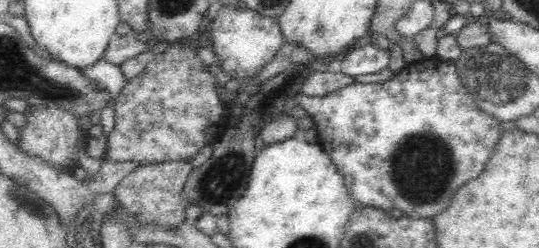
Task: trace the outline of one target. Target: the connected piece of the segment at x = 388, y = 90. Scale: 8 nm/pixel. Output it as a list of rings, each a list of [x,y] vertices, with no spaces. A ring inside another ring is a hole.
[[[438,55],[423,57],[422,60],[406,64],[398,73],[394,73],[392,79],[383,83],[354,83],[322,97],[307,97],[300,94],[296,95],[295,99],[298,101],[298,105],[306,109],[308,115],[313,118],[316,143],[323,147],[332,164],[342,174],[344,185],[348,188],[350,195],[358,203],[358,206],[372,206],[387,212],[400,209],[404,216],[412,218],[433,218],[442,213],[450,205],[456,192],[465,183],[476,179],[484,171],[486,163],[490,161],[490,157],[496,151],[495,147],[498,140],[504,133],[504,130],[501,129],[501,121],[482,111],[482,108],[479,108],[478,104],[474,102],[474,97],[464,88],[456,63],[445,61]]]

